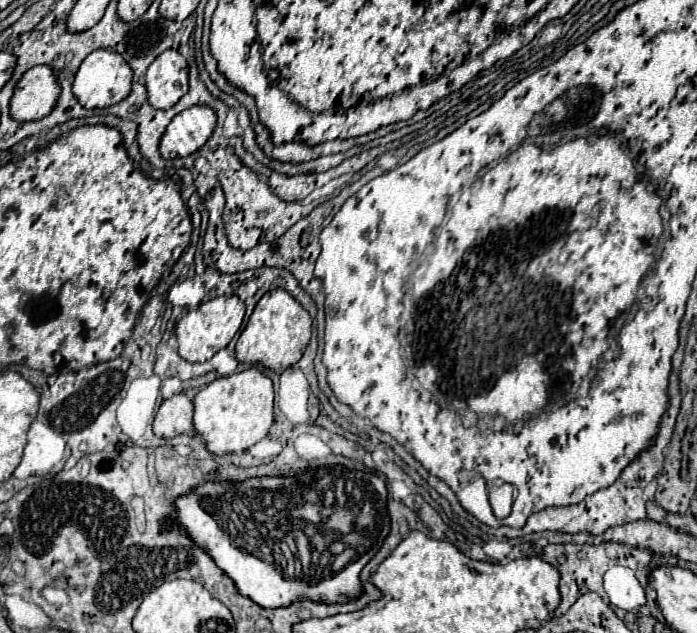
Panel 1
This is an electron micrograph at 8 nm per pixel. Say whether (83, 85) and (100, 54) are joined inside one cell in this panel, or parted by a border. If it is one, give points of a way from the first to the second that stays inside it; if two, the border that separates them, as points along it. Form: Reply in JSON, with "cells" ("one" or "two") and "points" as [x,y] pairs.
{"cells":"one","points":[[105,64]]}

